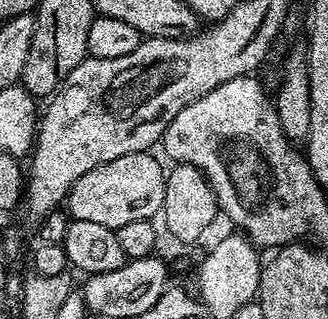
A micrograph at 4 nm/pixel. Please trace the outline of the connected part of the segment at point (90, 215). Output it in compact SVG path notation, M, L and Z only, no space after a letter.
M150 151L120 155L100 167L92 167L88 175L80 175L64 202L69 216L75 221L85 219L88 223L100 223L100 227L117 231L124 223L136 219L149 221L161 214L167 170L162 169L154 155Z

